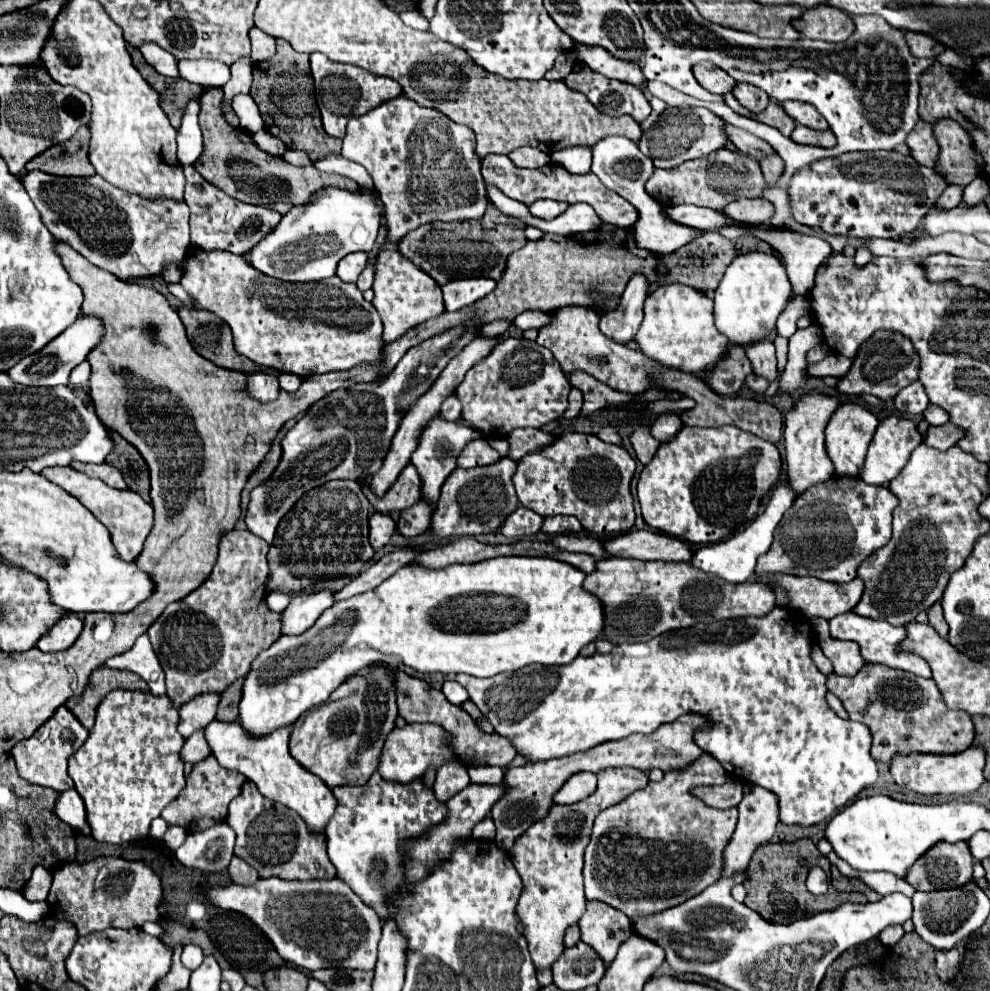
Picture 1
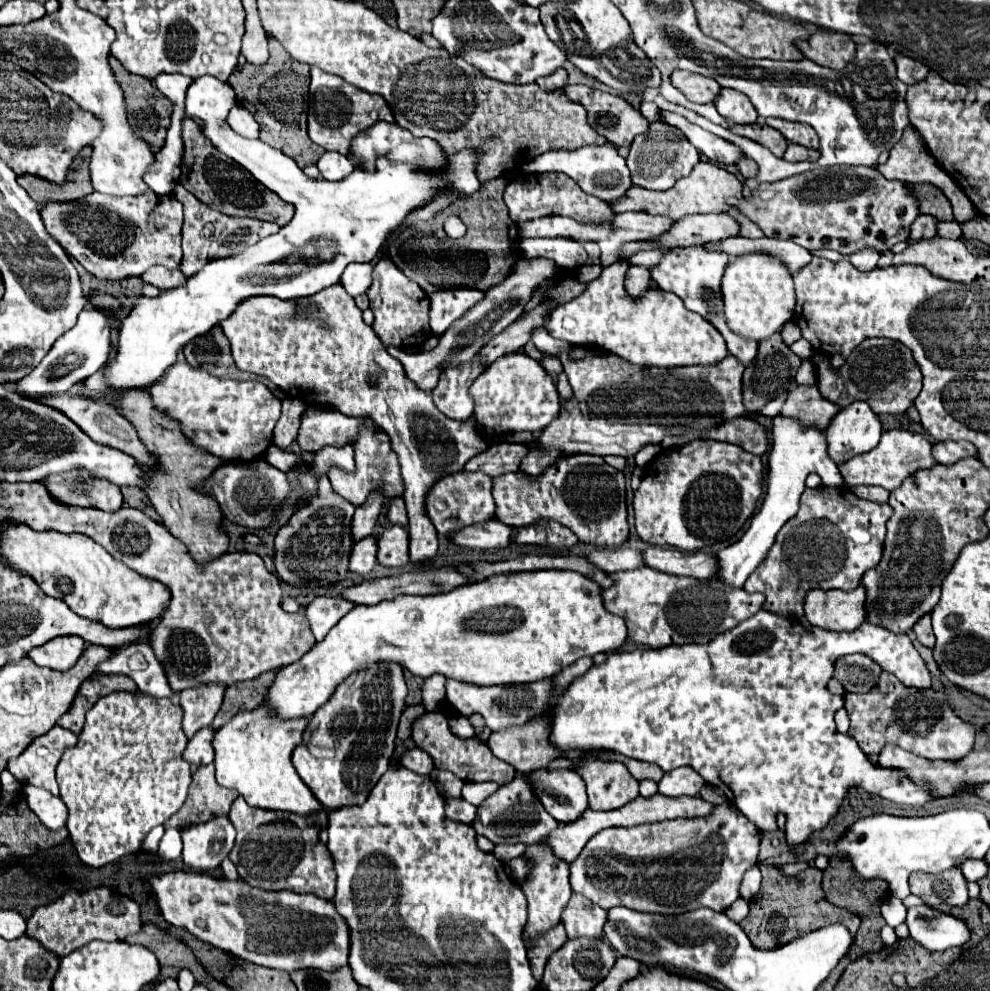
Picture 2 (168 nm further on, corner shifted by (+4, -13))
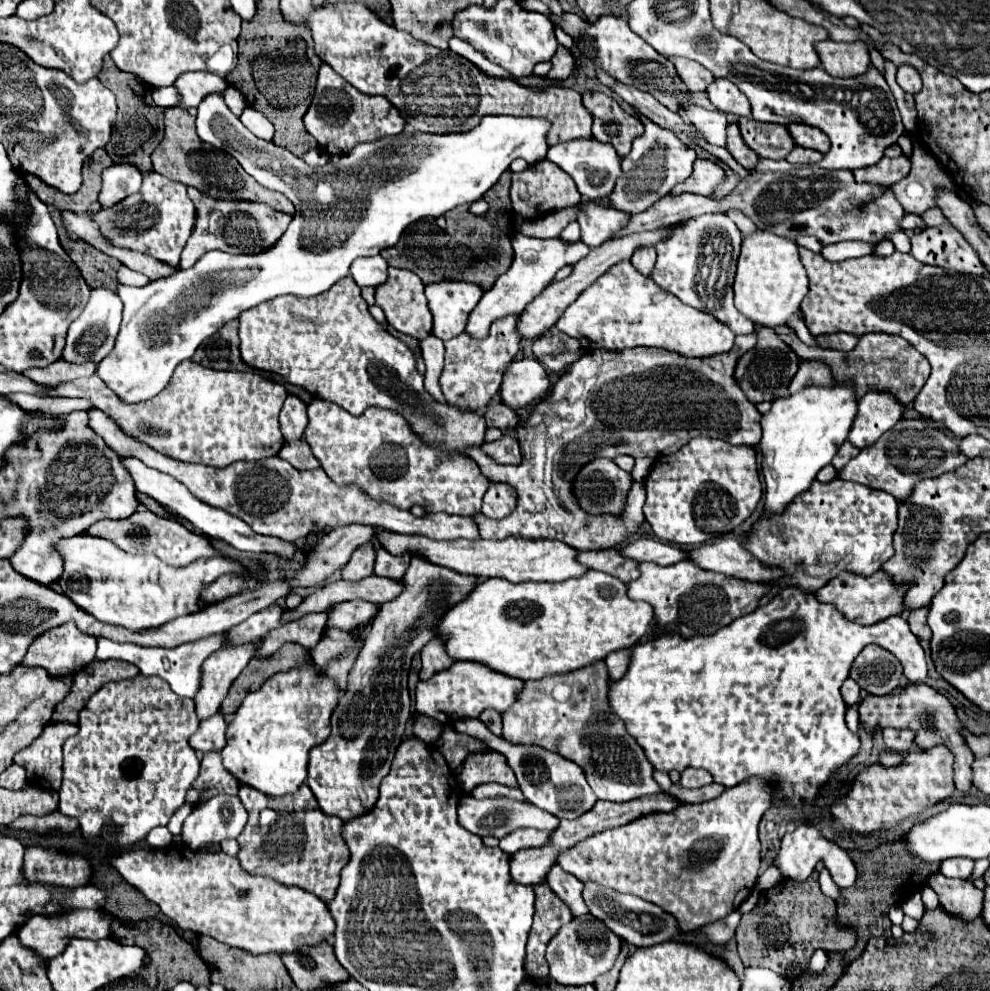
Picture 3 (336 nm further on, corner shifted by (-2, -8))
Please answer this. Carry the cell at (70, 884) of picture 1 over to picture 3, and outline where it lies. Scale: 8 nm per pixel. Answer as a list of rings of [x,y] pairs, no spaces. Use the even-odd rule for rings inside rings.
[[[73,910],[61,918],[43,918],[43,916],[31,916],[29,922],[17,932],[17,938],[21,946],[33,950],[39,958],[49,960],[65,950],[67,942],[73,938],[89,938],[89,940],[101,940],[111,936],[111,922],[107,918],[101,918],[101,912],[97,910]]]

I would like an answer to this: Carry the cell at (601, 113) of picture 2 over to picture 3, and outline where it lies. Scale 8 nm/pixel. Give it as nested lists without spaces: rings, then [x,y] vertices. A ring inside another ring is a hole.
[[[585,92],[583,106],[593,116],[593,138],[613,144],[621,158],[627,156],[631,142],[643,134],[641,120],[627,114],[615,100],[601,92]]]

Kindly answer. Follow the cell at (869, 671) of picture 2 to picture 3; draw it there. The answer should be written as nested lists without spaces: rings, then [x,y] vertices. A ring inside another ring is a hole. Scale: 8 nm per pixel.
[[[869,644],[855,658],[851,668],[851,678],[873,696],[885,696],[895,692],[901,684],[901,676],[901,662],[877,644]]]

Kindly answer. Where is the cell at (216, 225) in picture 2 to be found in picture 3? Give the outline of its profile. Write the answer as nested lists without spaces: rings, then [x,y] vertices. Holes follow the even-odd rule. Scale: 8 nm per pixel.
[[[189,188],[189,198],[197,208],[195,230],[181,254],[179,268],[191,268],[205,252],[221,250],[229,254],[259,254],[269,250],[287,230],[291,216],[271,210],[267,204],[247,200],[217,200],[195,188]]]

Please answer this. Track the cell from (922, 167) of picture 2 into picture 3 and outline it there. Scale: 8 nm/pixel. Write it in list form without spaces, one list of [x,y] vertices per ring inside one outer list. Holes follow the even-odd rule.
[[[905,156],[899,158],[883,158],[875,166],[859,168],[853,170],[855,182],[865,182],[865,184],[875,184],[875,186],[893,186],[901,178],[905,178],[911,170],[911,162]]]

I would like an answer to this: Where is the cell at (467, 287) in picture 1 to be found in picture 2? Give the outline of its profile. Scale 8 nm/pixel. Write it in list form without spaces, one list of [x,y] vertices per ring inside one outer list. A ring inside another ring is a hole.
[[[443,289],[429,295],[433,335],[443,335],[453,321],[461,319],[483,297],[485,293],[477,289]]]

